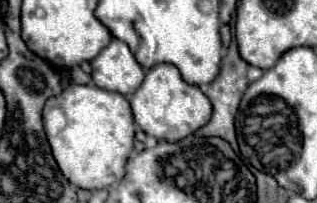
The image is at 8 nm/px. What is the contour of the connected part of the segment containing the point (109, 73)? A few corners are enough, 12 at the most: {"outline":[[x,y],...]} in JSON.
{"outline":[[117,38],[91,60],[99,88],[133,94],[145,78]]}

